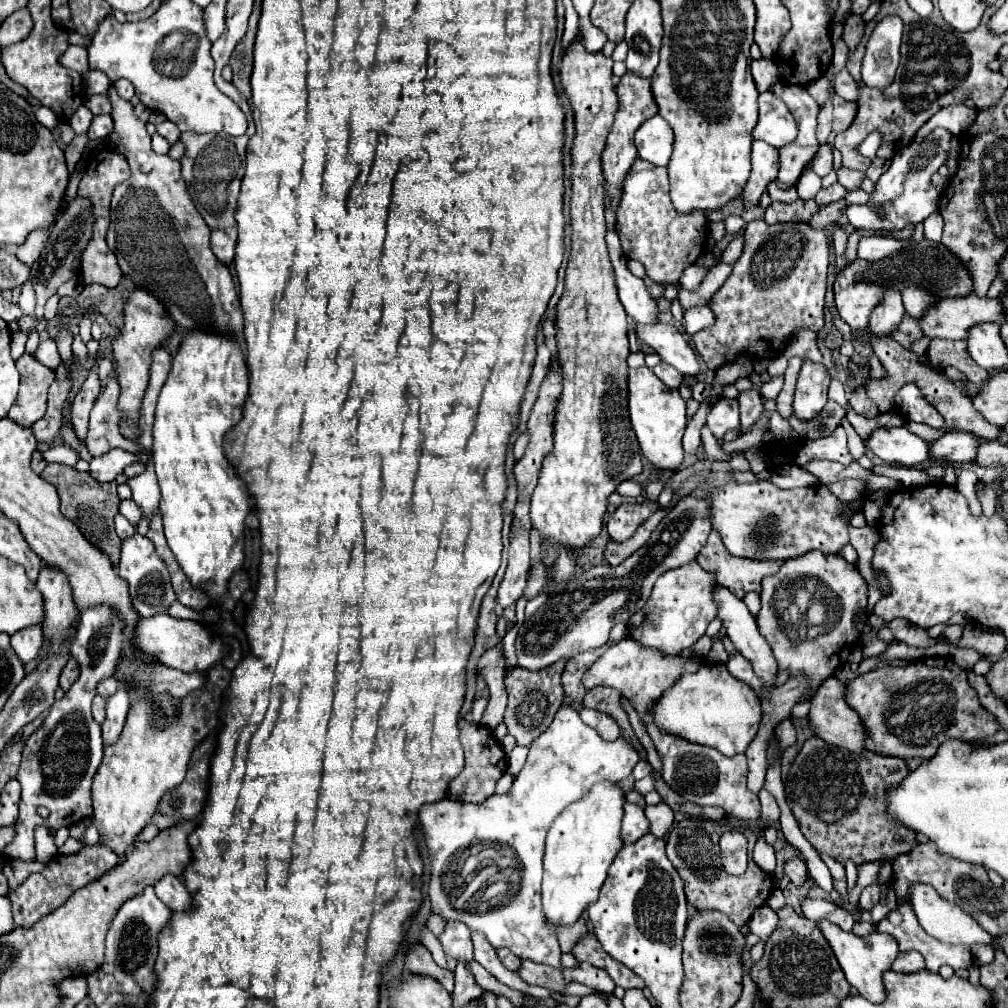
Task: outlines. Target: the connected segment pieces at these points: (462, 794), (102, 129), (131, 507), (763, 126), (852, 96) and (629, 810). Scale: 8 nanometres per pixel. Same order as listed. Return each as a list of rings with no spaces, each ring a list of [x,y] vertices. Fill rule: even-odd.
[[[461,718],[459,720],[459,730],[461,730],[461,744],[463,744],[463,750],[465,750],[465,768],[449,784],[449,798],[461,800],[461,802],[483,802],[485,798],[489,798],[495,792],[497,780],[507,770],[505,752],[499,746],[499,742],[493,738],[491,730],[481,726],[481,724],[469,724]]]
[[[101,114],[101,116],[95,116],[91,126],[89,126],[89,132],[87,132],[87,138],[89,140],[99,140],[99,138],[107,138],[109,134],[113,132],[113,120],[109,114]]]
[[[121,500],[121,506],[119,506],[119,512],[137,528],[137,524],[141,522],[141,518],[143,518],[143,512],[141,512],[141,508],[133,502],[133,500]]]
[[[773,92],[759,94],[759,122],[753,128],[753,140],[763,140],[775,148],[783,148],[797,138],[797,122]]]
[[[841,70],[835,78],[835,92],[845,98],[845,100],[853,100],[857,102],[859,96],[859,84],[851,78],[851,74],[847,70]]]
[[[625,804],[625,816],[623,816],[623,826],[621,826],[621,836],[625,844],[631,844],[639,840],[639,836],[649,834],[649,820],[637,804]]]

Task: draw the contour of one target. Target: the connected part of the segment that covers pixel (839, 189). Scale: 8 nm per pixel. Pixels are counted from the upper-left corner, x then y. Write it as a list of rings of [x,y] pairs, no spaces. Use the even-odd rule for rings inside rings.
[[[835,182],[835,184],[831,184],[829,188],[821,188],[821,190],[817,192],[817,196],[815,196],[815,202],[817,202],[819,206],[827,206],[827,204],[831,204],[831,202],[843,200],[845,194],[847,194],[845,188],[843,188],[839,182]]]

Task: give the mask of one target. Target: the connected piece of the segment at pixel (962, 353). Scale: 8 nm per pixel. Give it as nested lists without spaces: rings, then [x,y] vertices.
[[[939,338],[931,340],[927,354],[933,366],[937,368],[955,366],[959,372],[963,372],[969,378],[971,392],[975,394],[981,392],[983,382],[989,378],[989,372],[971,360],[965,340],[939,340]]]

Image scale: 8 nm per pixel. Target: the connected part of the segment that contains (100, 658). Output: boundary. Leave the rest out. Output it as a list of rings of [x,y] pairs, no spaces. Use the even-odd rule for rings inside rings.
[[[105,604],[81,614],[81,624],[75,642],[71,644],[71,656],[77,660],[81,674],[71,690],[65,692],[61,700],[55,700],[41,728],[37,728],[25,742],[23,762],[17,774],[23,788],[17,832],[13,842],[5,846],[3,860],[35,860],[33,832],[37,826],[47,826],[49,830],[69,828],[93,814],[91,780],[103,758],[103,740],[101,724],[97,724],[91,716],[91,702],[97,694],[97,684],[115,672],[115,664],[121,656],[123,628],[125,620],[121,620],[113,608],[105,608]],[[39,806],[49,808],[51,816],[47,820],[37,818]]]

